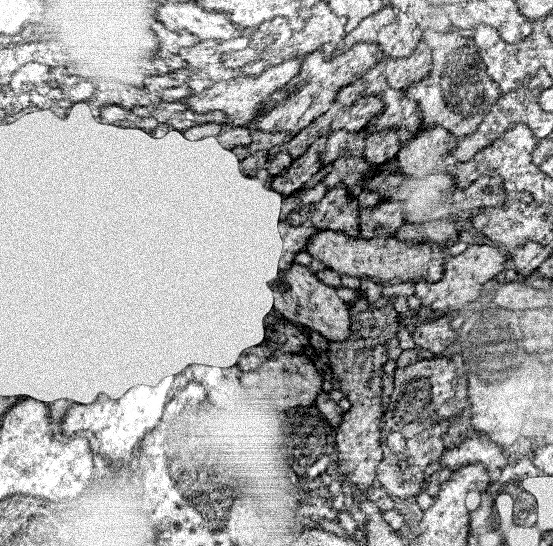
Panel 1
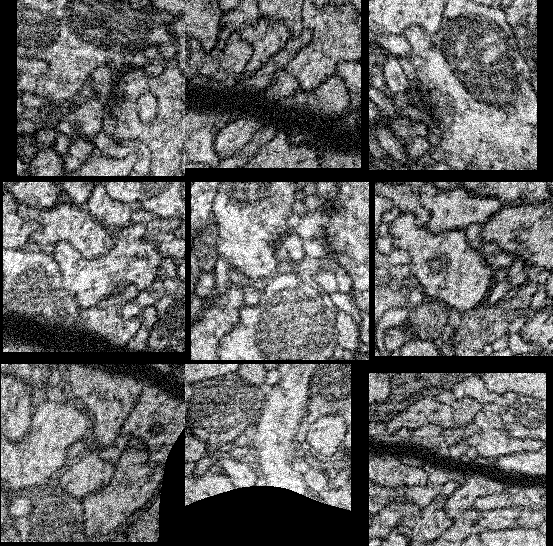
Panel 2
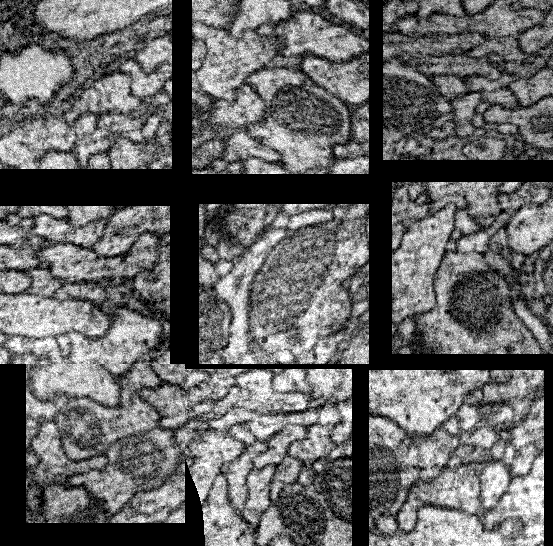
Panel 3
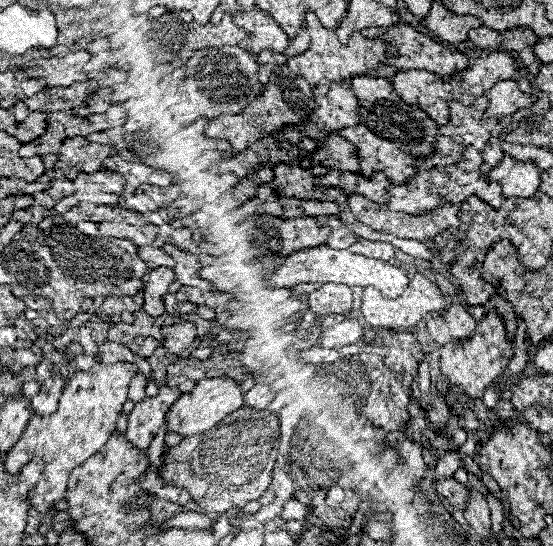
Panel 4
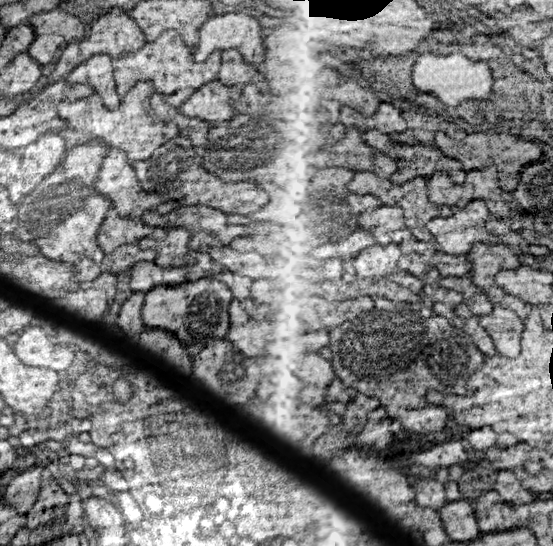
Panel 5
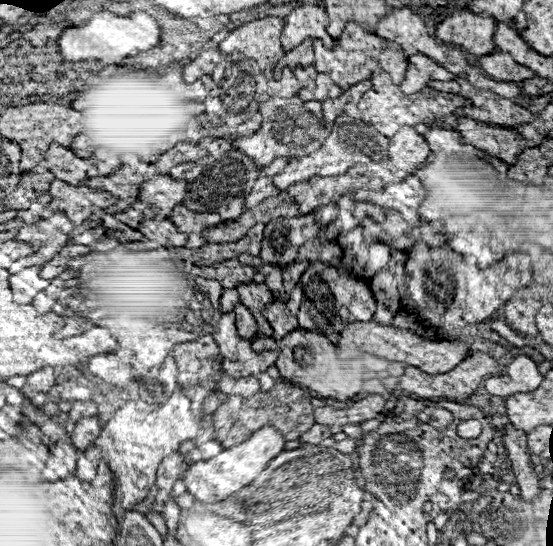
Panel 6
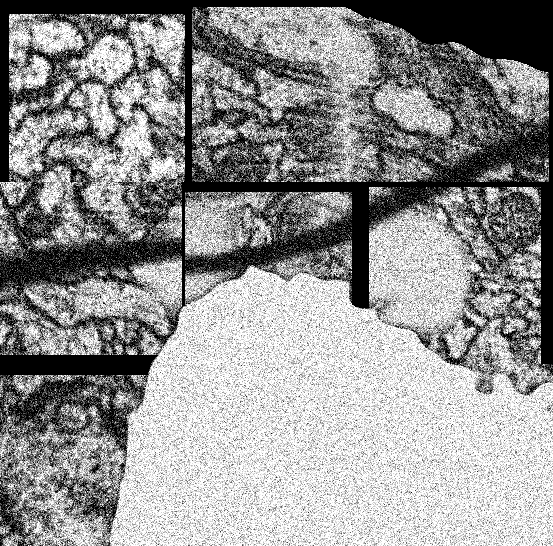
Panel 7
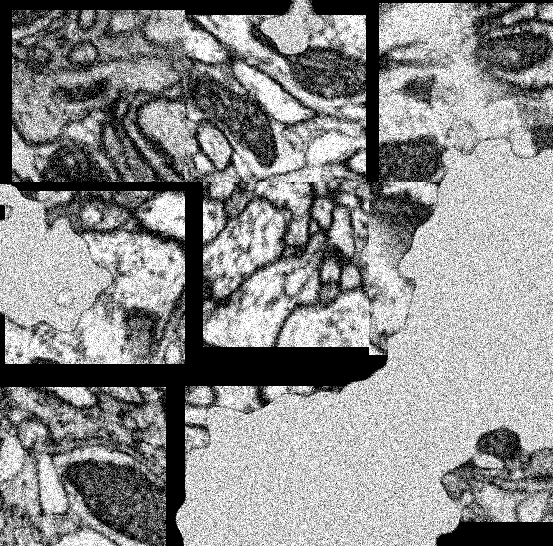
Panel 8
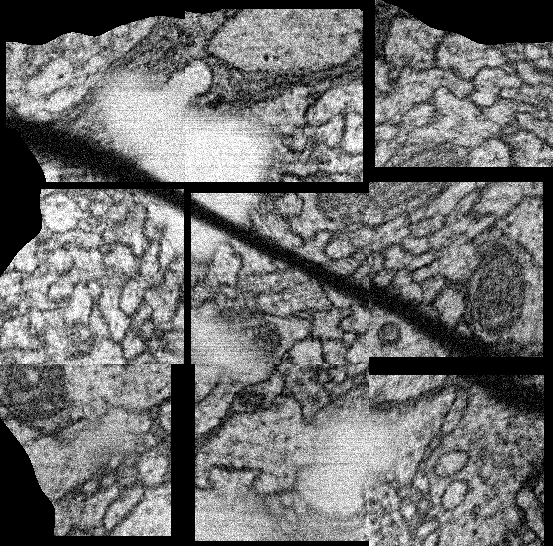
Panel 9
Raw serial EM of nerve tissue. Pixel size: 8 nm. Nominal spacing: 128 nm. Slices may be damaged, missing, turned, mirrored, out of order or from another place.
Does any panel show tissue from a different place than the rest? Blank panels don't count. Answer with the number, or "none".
8

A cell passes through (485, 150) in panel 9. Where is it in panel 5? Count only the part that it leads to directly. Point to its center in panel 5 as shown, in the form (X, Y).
(115, 177)

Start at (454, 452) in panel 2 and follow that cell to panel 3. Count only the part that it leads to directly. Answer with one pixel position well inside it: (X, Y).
(54, 467)

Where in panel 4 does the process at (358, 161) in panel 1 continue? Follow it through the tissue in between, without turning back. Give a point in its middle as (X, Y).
(293, 208)

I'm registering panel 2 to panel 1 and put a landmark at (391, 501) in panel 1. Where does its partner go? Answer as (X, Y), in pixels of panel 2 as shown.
(308, 460)

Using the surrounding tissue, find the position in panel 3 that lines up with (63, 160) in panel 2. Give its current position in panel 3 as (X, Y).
(512, 455)

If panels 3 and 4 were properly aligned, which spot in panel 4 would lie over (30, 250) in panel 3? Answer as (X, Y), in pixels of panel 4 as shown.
(319, 193)

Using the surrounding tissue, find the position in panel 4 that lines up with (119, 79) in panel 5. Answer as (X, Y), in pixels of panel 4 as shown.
(347, 27)

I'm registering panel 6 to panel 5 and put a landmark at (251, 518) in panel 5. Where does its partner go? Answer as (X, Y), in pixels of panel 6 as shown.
(327, 523)

